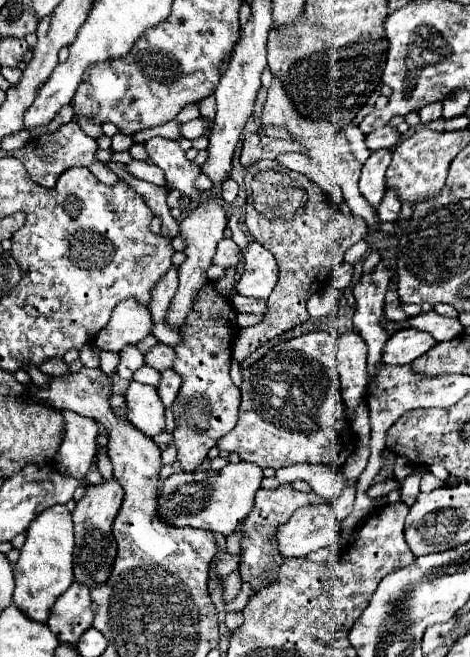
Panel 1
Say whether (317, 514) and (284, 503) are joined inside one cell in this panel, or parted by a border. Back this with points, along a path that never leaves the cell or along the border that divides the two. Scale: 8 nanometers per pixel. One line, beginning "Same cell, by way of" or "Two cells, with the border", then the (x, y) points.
Two cells, with the border (284, 557), (279, 553), (277, 547), (275, 539), (276, 528), (286, 523), (297, 509), (327, 502)

